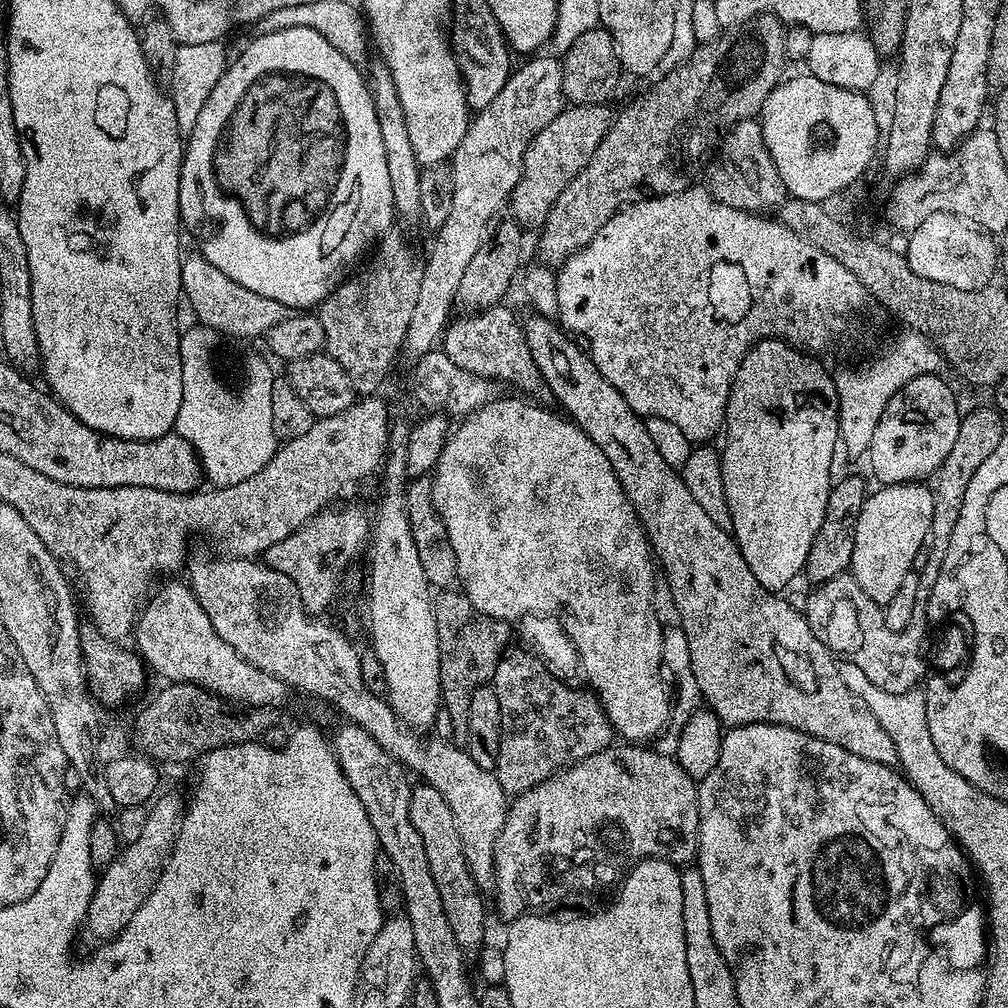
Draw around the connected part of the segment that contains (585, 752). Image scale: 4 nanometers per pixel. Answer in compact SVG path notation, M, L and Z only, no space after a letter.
M520 654L501 658L490 681L490 687L496 692L501 707L501 750L498 752L495 774L502 790L512 798L538 786L546 778L578 763L582 758L590 758L590 754L611 748L614 743L613 726L595 692L590 691L585 695L568 692L567 688L549 679L539 664L534 663L534 670L522 670L516 668L518 662L522 664Z

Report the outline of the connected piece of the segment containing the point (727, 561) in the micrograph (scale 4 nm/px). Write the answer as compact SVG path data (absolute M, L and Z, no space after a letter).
M535 319L530 322L527 321L524 337L528 340L530 354L538 366L540 376L543 377L547 389L550 392L552 390L557 400L564 406L565 410L563 409L563 411L592 439L594 446L598 446L598 450L602 450L602 454L606 454L606 462L610 462L610 466L614 470L622 490L628 495L628 501L632 503L632 509L635 510L636 517L640 519L640 524L644 527L644 534L647 536L655 559L662 569L663 579L664 576L668 579L668 588L672 591L672 600L676 603L676 612L680 615L681 626L684 627L684 640L688 643L688 664L692 667L693 674L696 675L696 684L700 687L700 692L704 695L705 702L708 703L705 705L720 719L721 725L728 728L740 728L744 724L781 724L782 726L790 726L794 730L817 736L826 742L834 742L834 746L842 746L842 750L850 750L854 754L866 758L869 765L895 765L898 761L898 750L894 746L890 734L886 734L886 730L882 730L882 722L878 722L878 718L874 718L870 706L866 706L864 699L852 693L850 686L846 686L846 682L842 682L842 674L840 673L840 664L837 657L833 656L831 650L826 646L822 646L822 642L818 642L814 630L810 630L808 620L804 617L803 611L785 601L783 595L764 588L758 582L758 578L754 576L754 570L750 570L750 566L746 564L746 558L742 556L742 550L736 544L735 536L732 535L729 529L718 526L718 522L713 522L710 514L706 514L706 510L702 510L702 506L698 506L698 501L694 499L694 494L690 494L690 490L686 490L686 482L680 477L679 471L671 468L663 461L662 454L658 452L658 447L654 446L654 441L650 438L645 421L633 410L630 402L626 398L622 398L620 390L610 386L610 382L606 382L606 378L598 370L598 366L593 362L591 355L581 345L580 349L575 344L577 341L555 319Z

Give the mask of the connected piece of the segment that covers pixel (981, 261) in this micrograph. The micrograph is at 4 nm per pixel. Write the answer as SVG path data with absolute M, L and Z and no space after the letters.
M952 212L930 214L922 226L912 229L907 240L908 265L922 278L930 278L946 286L958 286L958 290L978 290L989 287L993 283L992 275L997 275L1000 263L997 241Z

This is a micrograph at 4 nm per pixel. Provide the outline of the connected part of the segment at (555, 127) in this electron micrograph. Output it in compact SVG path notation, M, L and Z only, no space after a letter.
M572 104L565 107L530 142L524 155L522 170L518 182L510 197L511 219L521 229L543 229L550 210L554 210L554 202L558 202L558 194L568 188L568 183L586 165L589 164L594 150L601 144L602 138L611 127L612 113L605 105Z

